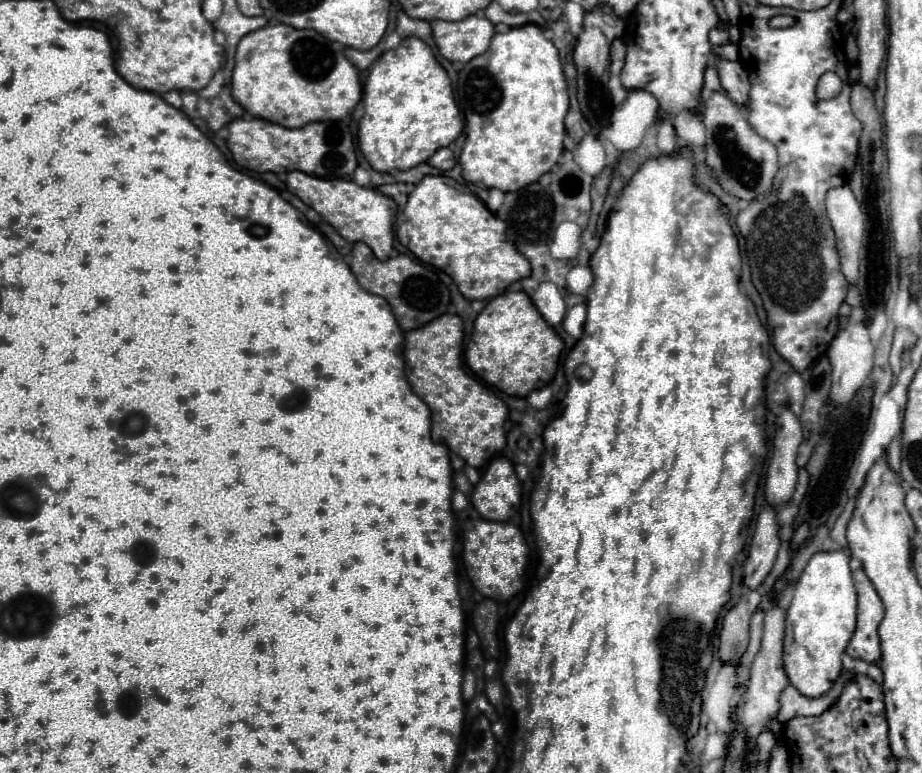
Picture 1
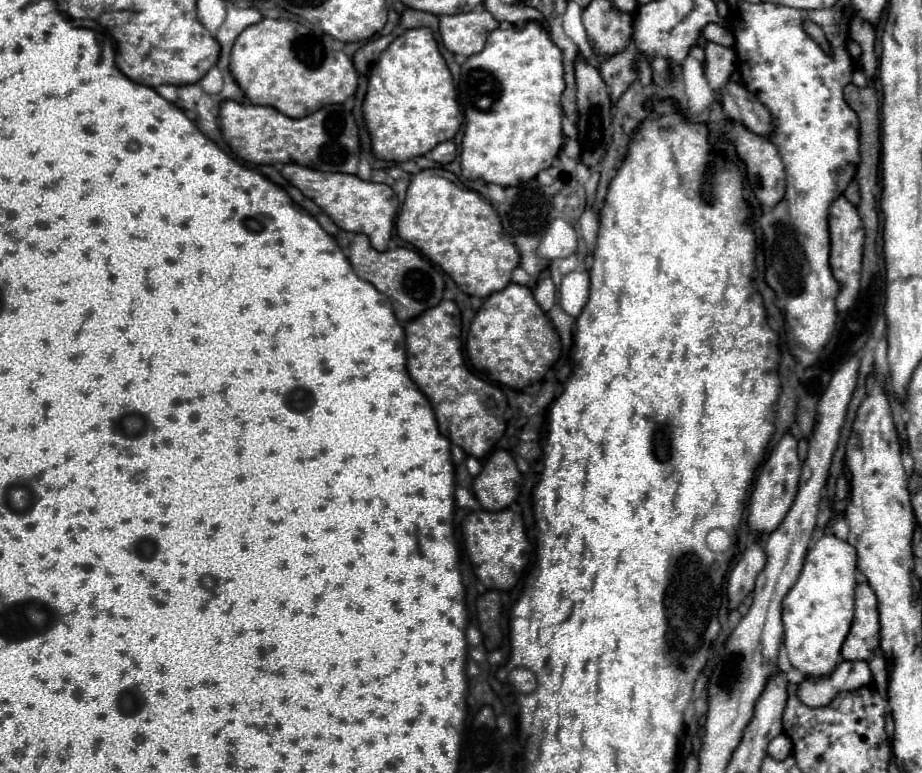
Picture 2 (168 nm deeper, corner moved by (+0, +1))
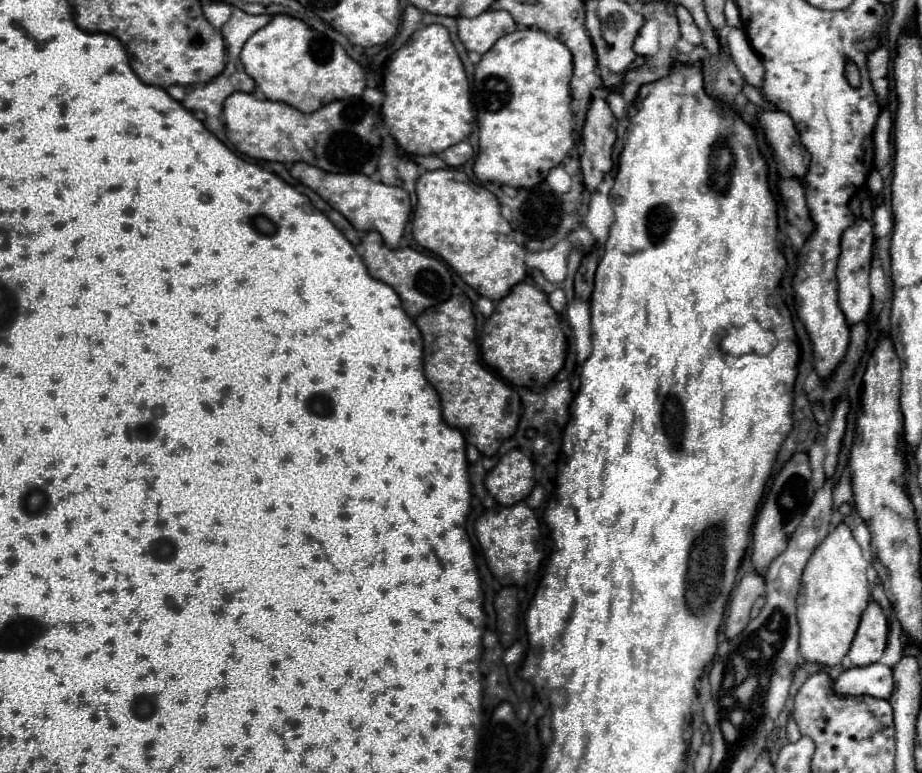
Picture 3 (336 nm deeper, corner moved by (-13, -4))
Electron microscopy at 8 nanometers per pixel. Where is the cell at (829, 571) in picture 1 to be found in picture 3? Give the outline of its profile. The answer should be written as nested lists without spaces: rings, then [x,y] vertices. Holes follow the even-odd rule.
[[[845,523],[837,525],[811,555],[797,597],[797,621],[801,629],[799,653],[805,661],[833,667],[847,655],[861,613],[869,603],[867,565],[859,543]]]

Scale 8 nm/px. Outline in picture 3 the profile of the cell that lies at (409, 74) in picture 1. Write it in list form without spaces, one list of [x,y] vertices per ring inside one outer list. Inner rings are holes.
[[[425,25],[417,29],[409,41],[397,49],[385,67],[383,77],[383,117],[397,145],[409,155],[437,155],[447,147],[461,143],[469,137],[475,125],[475,111],[469,99],[469,81],[463,69],[463,63],[451,43],[449,31],[443,25]]]

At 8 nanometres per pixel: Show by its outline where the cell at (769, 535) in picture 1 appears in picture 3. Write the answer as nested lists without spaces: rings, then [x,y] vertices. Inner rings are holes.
[[[753,571],[747,573],[737,583],[737,587],[731,593],[729,615],[725,619],[725,637],[727,639],[733,639],[747,627],[751,607],[753,607],[755,599],[759,595],[763,595],[763,591],[765,591],[765,579],[757,579],[757,575],[753,575]]]

